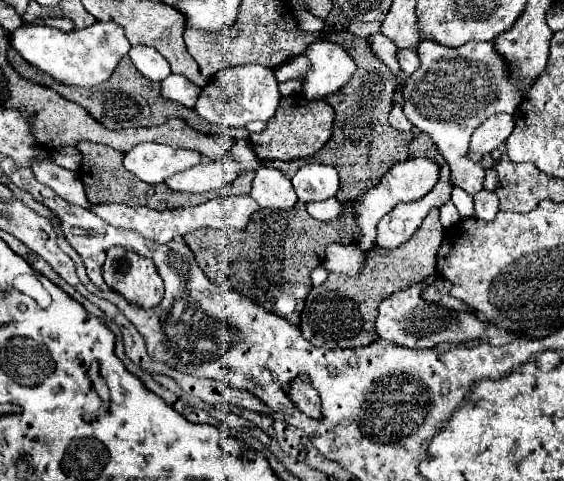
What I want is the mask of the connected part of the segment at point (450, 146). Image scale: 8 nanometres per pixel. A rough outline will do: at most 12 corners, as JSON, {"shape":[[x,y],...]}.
{"shape":[[422,41],[404,113],[444,161],[512,115],[524,83],[494,43]]}

